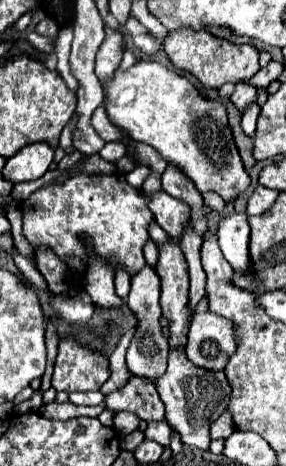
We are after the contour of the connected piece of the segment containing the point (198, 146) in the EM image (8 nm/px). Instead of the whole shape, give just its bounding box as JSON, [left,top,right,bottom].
[103,60,251,202]

